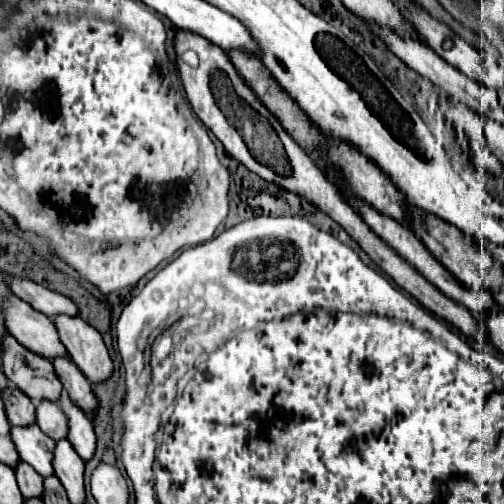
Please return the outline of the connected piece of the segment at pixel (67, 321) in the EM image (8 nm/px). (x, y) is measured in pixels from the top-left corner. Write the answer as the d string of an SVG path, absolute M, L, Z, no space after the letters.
M59 315L55 319L55 327L71 361L75 361L91 383L103 383L113 375L113 361L101 333L95 327L85 323L81 317L67 315Z

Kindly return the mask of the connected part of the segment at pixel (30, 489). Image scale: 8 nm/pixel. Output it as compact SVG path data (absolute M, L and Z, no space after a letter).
M21 461L15 469L15 475L17 475L17 483L19 483L19 489L25 499L43 497L43 477L39 473L35 473L35 469L31 469L31 465Z

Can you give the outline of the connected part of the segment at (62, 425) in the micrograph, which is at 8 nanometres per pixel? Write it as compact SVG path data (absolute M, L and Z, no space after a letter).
M41 401L37 405L37 425L55 441L67 439L67 415L63 413L63 409L59 409L57 403Z

